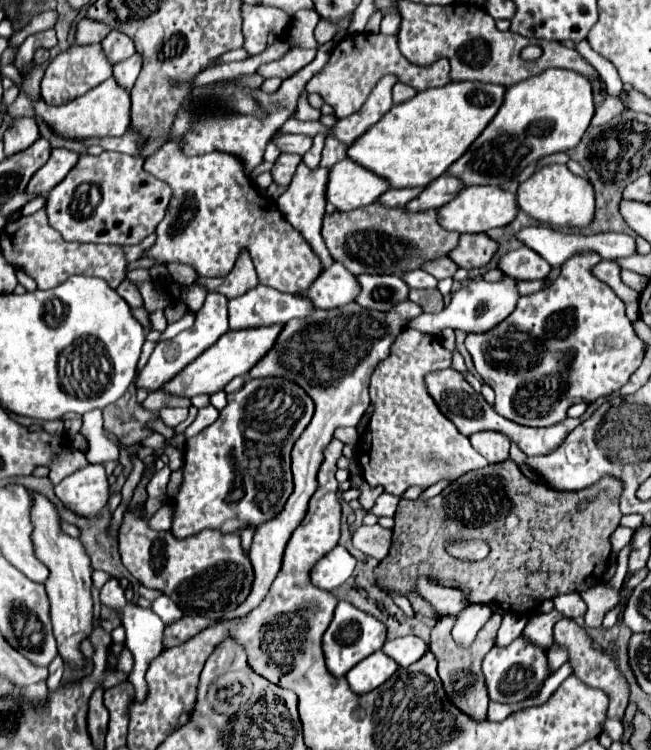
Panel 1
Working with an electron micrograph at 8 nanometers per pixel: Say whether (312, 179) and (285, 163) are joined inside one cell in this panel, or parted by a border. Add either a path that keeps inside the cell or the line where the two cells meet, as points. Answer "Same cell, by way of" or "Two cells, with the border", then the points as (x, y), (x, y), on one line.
Two cells, with the border (287, 187), (291, 184), (291, 179), (293, 178), (295, 171), (298, 169), (299, 165), (302, 162)

